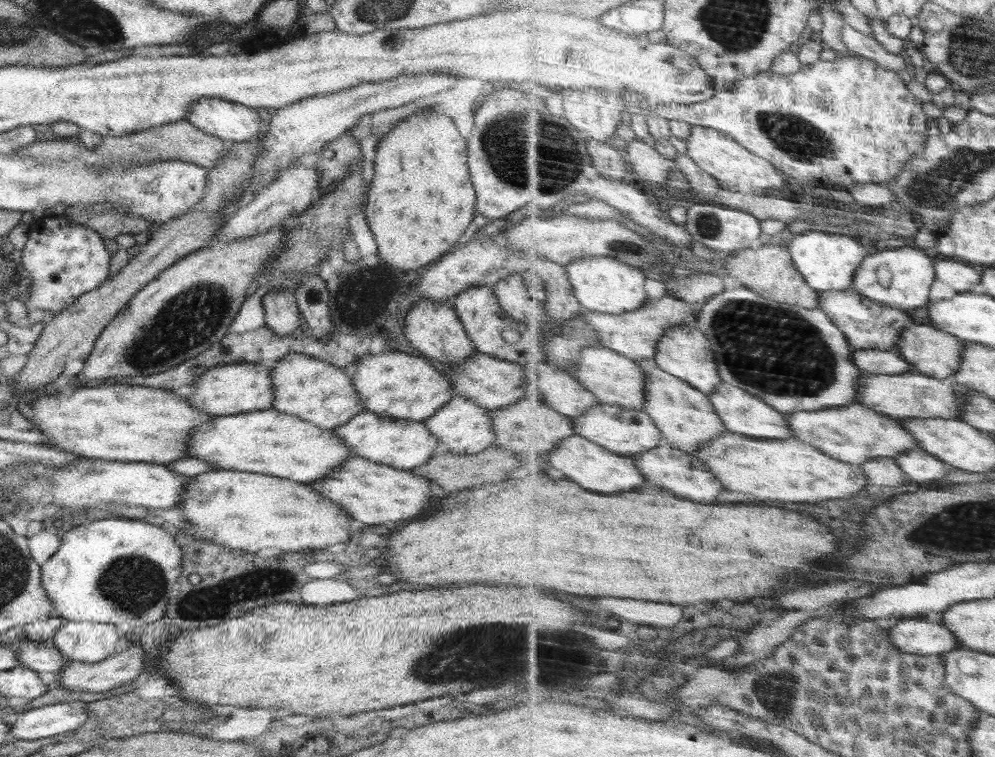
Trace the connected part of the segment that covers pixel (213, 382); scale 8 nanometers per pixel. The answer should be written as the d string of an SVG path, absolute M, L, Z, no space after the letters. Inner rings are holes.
M239 362L206 369L193 384L194 392L187 397L187 401L204 414L216 417L272 409L274 393L270 373L271 369L258 365L258 362Z

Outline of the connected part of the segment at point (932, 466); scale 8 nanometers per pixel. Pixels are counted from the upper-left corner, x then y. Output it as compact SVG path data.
M921 447L906 450L902 456L898 456L897 463L916 482L932 482L940 480L948 474L958 474L956 469L945 460L936 455L932 455Z

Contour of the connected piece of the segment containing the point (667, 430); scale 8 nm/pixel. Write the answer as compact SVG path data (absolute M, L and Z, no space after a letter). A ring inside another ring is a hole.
M655 363L647 367L647 401L643 410L648 413L658 428L662 429L667 443L672 447L690 452L700 452L711 440L721 437L726 431L730 431L722 417L718 414L709 393L696 388L666 372Z

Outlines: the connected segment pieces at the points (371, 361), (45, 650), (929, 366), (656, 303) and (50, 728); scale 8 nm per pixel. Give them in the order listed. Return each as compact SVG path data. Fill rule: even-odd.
M407 349L365 354L355 360L352 384L366 411L391 418L425 421L453 397L451 382L418 354Z
M22 640L15 645L17 658L22 667L36 672L59 672L70 662L50 641Z
M915 324L905 328L901 340L902 344L898 351L910 361L913 370L916 373L936 376L940 379L947 379L959 371L963 361L964 347L968 344L968 341L963 338L941 328L928 326L928 324L924 326Z
M665 295L661 299L649 299L648 302L634 312L624 314L610 314L584 310L585 318L601 336L604 347L613 348L632 360L654 358L657 355L658 343L665 337L666 331L671 326L681 325L694 321L697 322L698 306L684 302L675 296Z
M52 704L45 705L36 710L28 710L18 714L16 718L8 718L10 727L10 736L12 740L38 740L38 738L48 738L48 736L56 736L64 734L64 732L72 732L87 722L88 711L84 708L70 708L68 704Z

